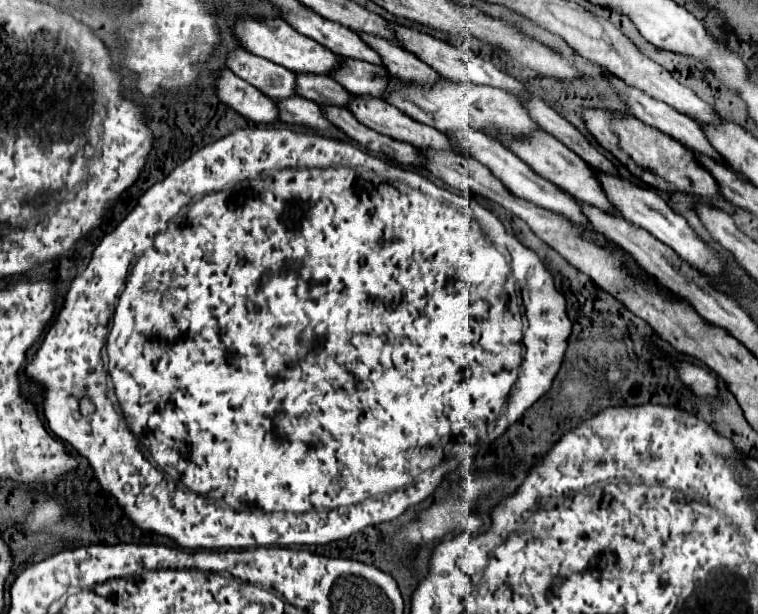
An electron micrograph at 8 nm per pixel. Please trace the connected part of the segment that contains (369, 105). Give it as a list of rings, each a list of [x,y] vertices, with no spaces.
[[[353,96],[347,108],[357,116],[359,122],[389,138],[409,142],[417,148],[431,146],[435,150],[455,150],[443,132],[429,128],[427,124],[419,124],[417,120],[411,120],[405,112],[399,112],[399,108],[387,104],[381,98]]]

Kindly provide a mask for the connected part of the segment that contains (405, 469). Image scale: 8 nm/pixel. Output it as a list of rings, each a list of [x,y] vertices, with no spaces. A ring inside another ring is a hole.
[[[245,128],[203,146],[189,160],[177,166],[163,182],[153,184],[137,200],[137,206],[127,214],[127,218],[101,240],[101,244],[93,250],[85,272],[71,282],[61,310],[51,322],[33,360],[27,364],[27,378],[43,388],[43,414],[51,432],[61,442],[73,446],[79,456],[89,460],[99,486],[117,500],[125,516],[135,526],[167,536],[181,548],[237,550],[259,546],[287,548],[329,544],[345,540],[365,526],[395,520],[409,506],[429,498],[439,482],[453,472],[461,460],[475,458],[481,448],[489,448],[494,439],[502,436],[513,422],[521,420],[523,414],[549,392],[571,336],[571,320],[565,312],[565,298],[557,292],[553,276],[547,272],[539,256],[523,246],[515,236],[507,234],[495,214],[479,204],[471,208],[469,200],[471,198],[435,186],[420,172],[403,169],[369,156],[349,142],[315,132],[293,132],[289,128]],[[135,246],[151,248],[139,256],[127,278],[127,268],[134,258],[131,248]],[[517,282],[523,288],[523,308],[527,316],[525,330],[517,302]],[[103,346],[107,348],[109,376],[113,380],[123,416],[115,416],[115,410],[105,396],[107,386],[99,356]],[[85,386],[91,402],[95,404],[95,412],[87,418],[75,420],[73,412],[79,410],[77,398]],[[139,444],[145,452],[149,452],[159,468],[155,468],[155,464],[143,466]]]

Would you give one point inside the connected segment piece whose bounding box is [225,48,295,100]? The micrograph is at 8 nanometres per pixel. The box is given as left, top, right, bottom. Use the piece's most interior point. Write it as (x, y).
(273, 80)

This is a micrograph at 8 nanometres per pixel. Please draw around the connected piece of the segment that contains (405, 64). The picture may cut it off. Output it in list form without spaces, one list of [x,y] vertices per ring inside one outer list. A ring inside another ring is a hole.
[[[359,32],[359,36],[381,56],[383,66],[393,76],[399,76],[399,78],[415,82],[415,84],[433,84],[439,80],[439,74],[431,66],[423,64],[415,54],[411,54],[375,34]]]

